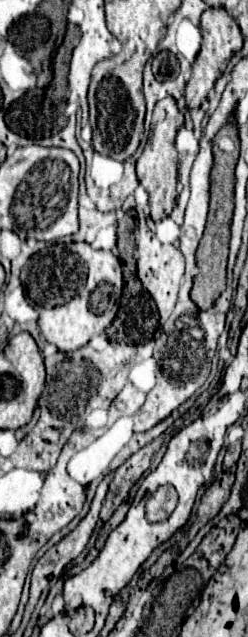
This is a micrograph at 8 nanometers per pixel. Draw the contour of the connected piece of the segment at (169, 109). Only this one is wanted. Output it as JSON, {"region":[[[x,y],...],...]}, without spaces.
{"region":[[[166,97],[156,103],[154,115],[152,115],[152,127],[150,127],[150,137],[148,143],[142,151],[142,155],[136,161],[136,175],[140,185],[148,191],[150,195],[150,217],[154,221],[160,221],[170,215],[174,203],[176,203],[176,186],[178,182],[178,152],[174,147],[174,137],[178,129],[184,125],[184,117],[180,109],[176,107],[176,101],[172,97]]]}

